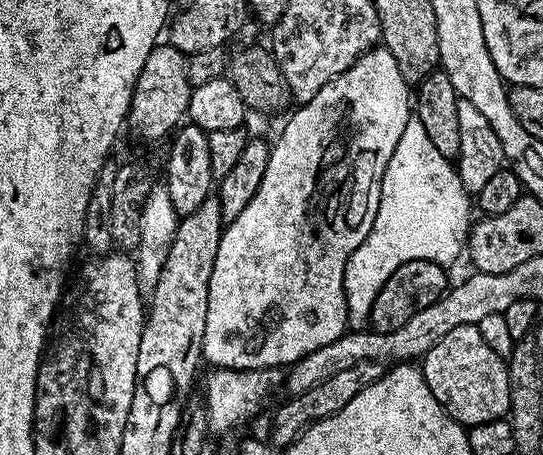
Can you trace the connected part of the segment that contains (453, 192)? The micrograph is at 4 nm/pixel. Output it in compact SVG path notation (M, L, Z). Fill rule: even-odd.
M412 114L404 132L401 133L401 142L397 142L397 150L393 150L393 158L389 158L389 166L383 175L377 218L365 242L361 242L357 250L353 250L345 266L343 293L347 303L348 325L355 330L368 327L373 302L381 286L385 286L385 282L391 277L393 270L397 270L397 266L414 260L432 260L444 266L451 266L459 255L462 257L473 223L471 208L473 212L472 197L461 182L456 165L437 151L437 146L433 146L425 126L421 126L419 119Z

